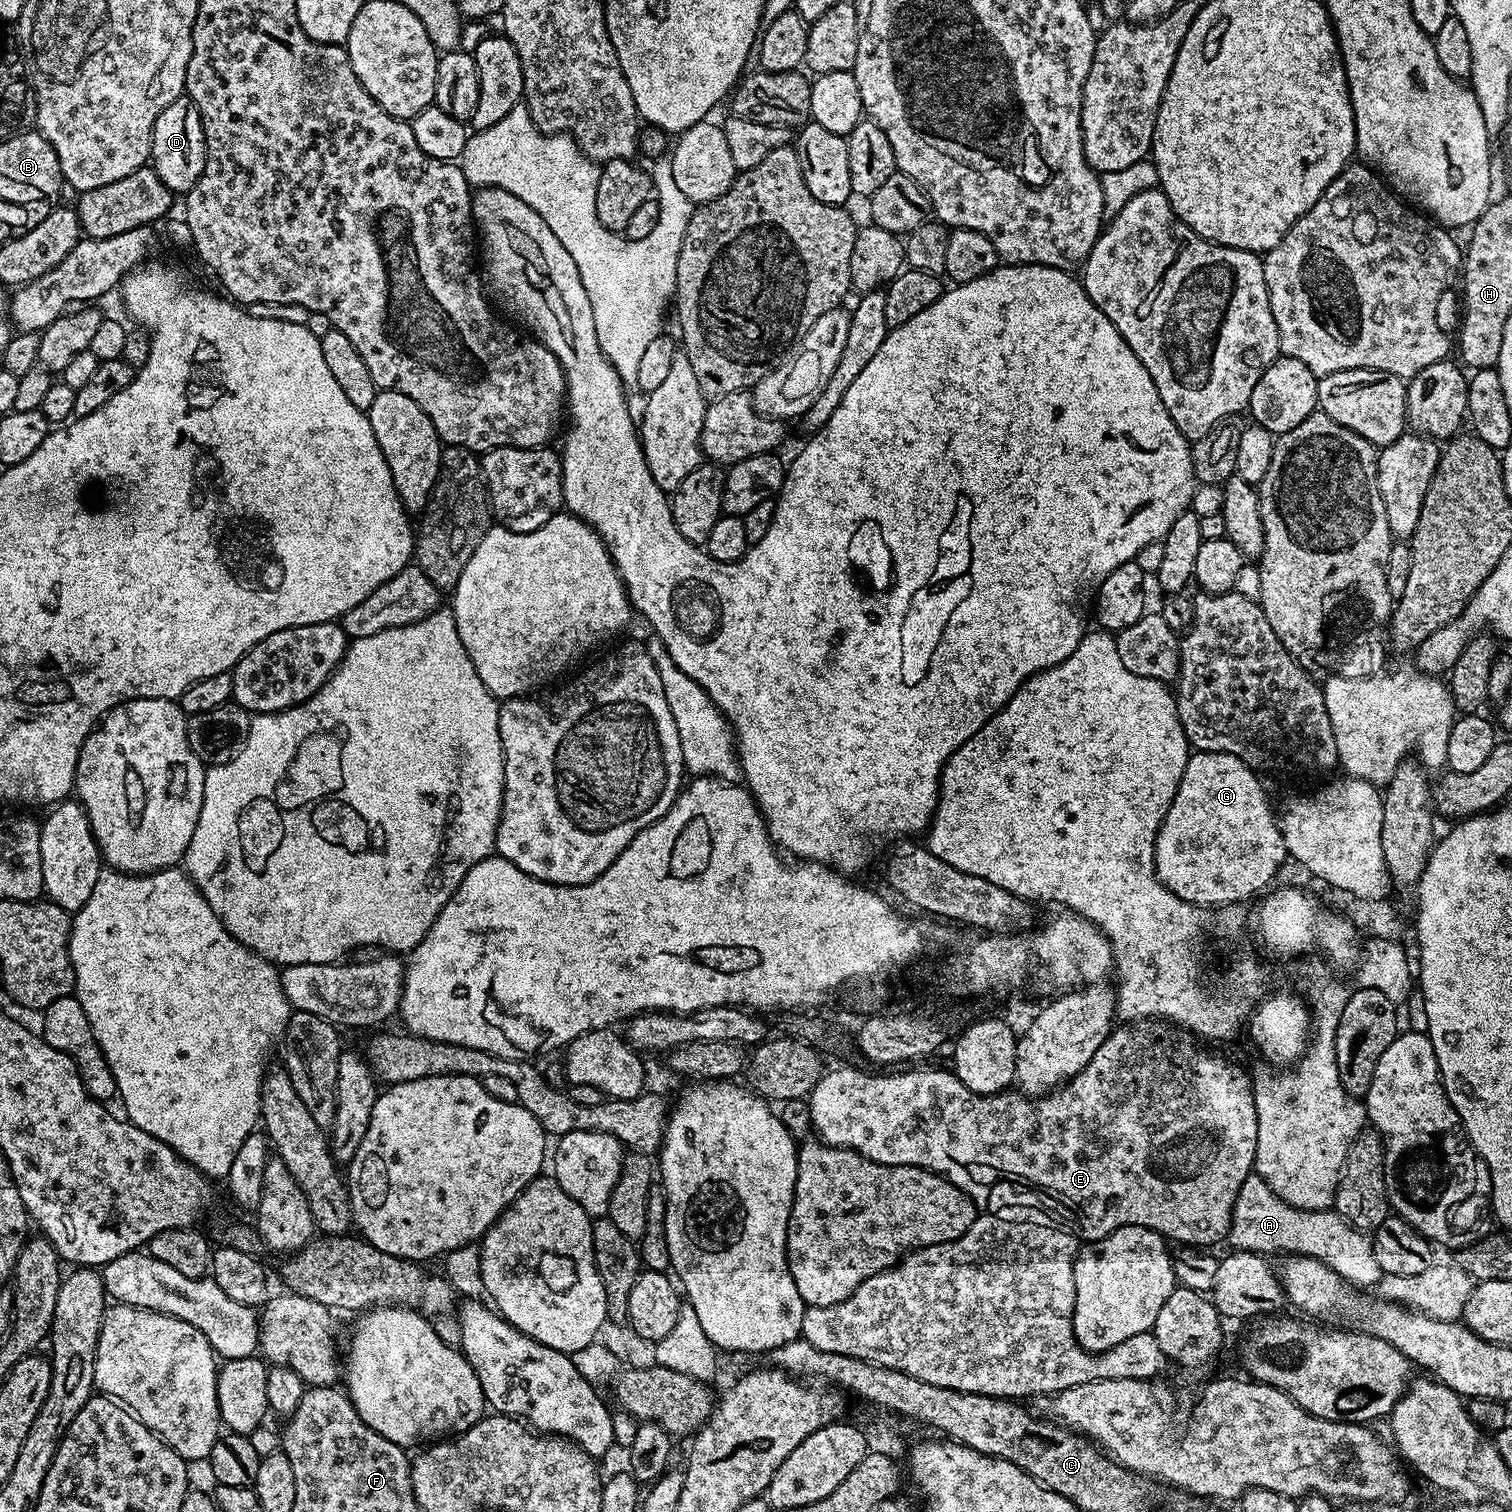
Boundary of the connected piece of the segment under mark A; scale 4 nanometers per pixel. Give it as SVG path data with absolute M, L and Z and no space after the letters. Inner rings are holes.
M1255 1174L1248 1176L1246 1182L1240 1188L1240 1197L1236 1200L1236 1205L1232 1211L1232 1227L1228 1229L1228 1234L1226 1237L1227 1243L1232 1243L1231 1247L1238 1252L1258 1252L1261 1254L1269 1254L1268 1252L1280 1252L1279 1254L1291 1254L1294 1256L1307 1256L1308 1259L1317 1261L1324 1264L1328 1268L1332 1268L1336 1273L1343 1278L1346 1283L1355 1286L1360 1290L1368 1290L1373 1286L1380 1283L1382 1279L1382 1273L1380 1267L1378 1266L1378 1258L1374 1258L1374 1246L1372 1245L1371 1239L1365 1233L1361 1232L1360 1229L1355 1228L1352 1224L1347 1224L1347 1222L1339 1216L1335 1210L1325 1210L1323 1212L1307 1212L1301 1208L1292 1208L1286 1202L1282 1202L1282 1198L1278 1198L1274 1194L1274 1190L1270 1190L1270 1186L1261 1178Z

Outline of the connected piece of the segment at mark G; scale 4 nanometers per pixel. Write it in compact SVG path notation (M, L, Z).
M1193 751L1189 755L1186 770L1182 774L1182 782L1178 782L1174 802L1170 802L1170 810L1166 810L1166 818L1158 830L1158 838L1156 839L1156 877L1164 883L1166 890L1170 890L1170 894L1174 894L1178 898L1182 898L1182 902L1190 902L1198 908L1219 910L1228 907L1229 904L1243 905L1244 900L1250 899L1251 896L1257 895L1256 897L1259 897L1273 883L1271 880L1275 878L1276 871L1283 866L1284 860L1289 859L1289 855L1286 850L1286 842L1282 838L1277 813L1275 811L1272 813L1272 804L1268 801L1268 796L1264 793L1264 788L1260 785L1259 779L1261 780L1261 777L1247 764L1243 764L1234 754Z

